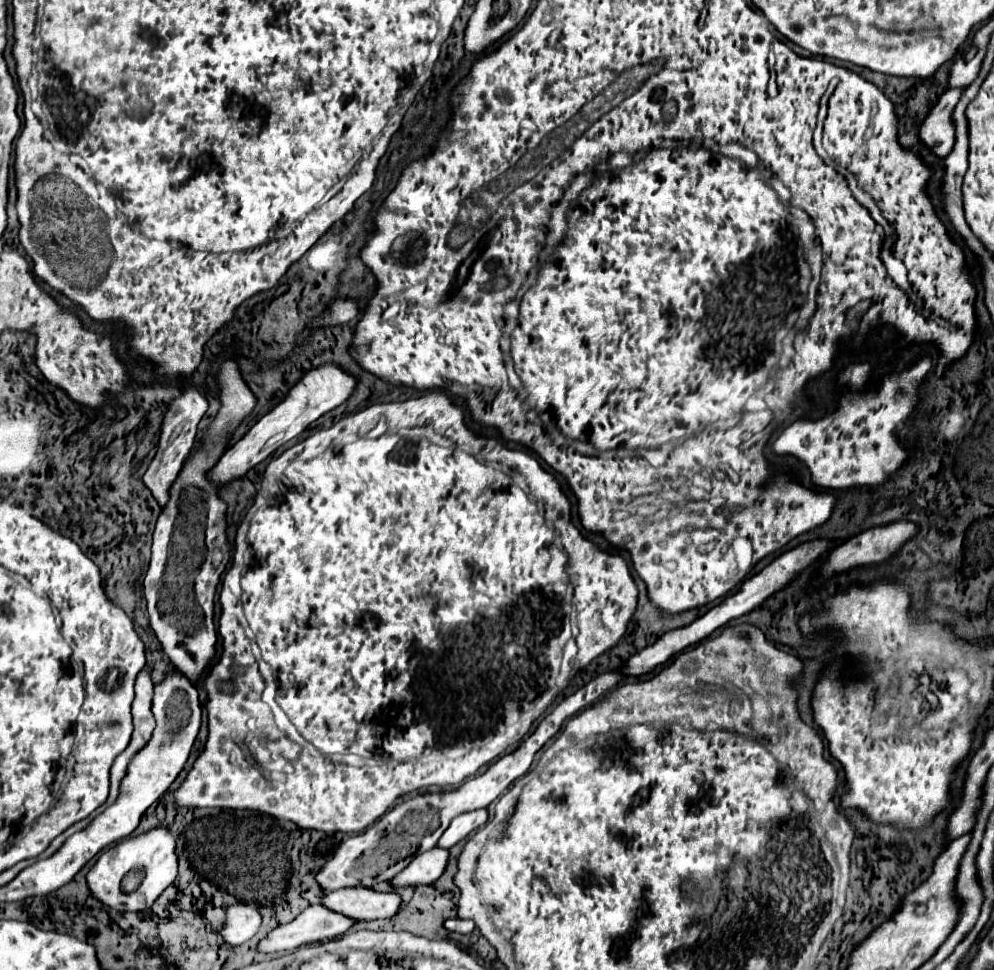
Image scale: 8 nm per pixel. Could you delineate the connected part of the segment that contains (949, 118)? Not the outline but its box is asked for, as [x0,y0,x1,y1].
[919,88,965,158]

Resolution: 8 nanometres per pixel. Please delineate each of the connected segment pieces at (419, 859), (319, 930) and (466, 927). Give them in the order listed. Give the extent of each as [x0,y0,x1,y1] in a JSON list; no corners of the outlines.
[[391,848,449,886],[259,904,357,952],[443,918,475,934]]

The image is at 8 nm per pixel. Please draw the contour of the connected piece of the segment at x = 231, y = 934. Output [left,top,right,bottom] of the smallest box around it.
[223,906,261,946]

